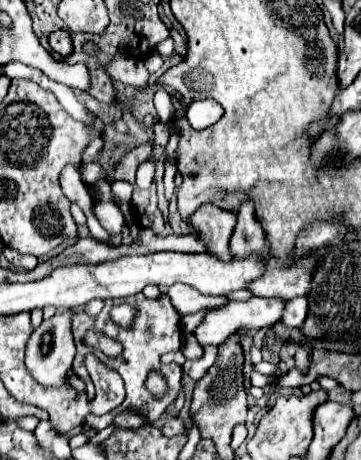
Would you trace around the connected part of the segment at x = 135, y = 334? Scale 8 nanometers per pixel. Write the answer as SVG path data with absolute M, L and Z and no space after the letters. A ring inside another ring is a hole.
M139 292L139 294L131 296L131 298L127 298L125 304L131 304L131 306L137 308L137 314L135 314L135 320L133 320L131 328L123 328L123 326L119 326L117 322L111 320L109 312L111 312L111 308L113 308L115 302L121 302L121 300L105 300L105 306L103 306L101 314L95 316L95 318L91 318L91 316L87 316L87 314L83 314L83 312L73 312L73 318L71 318L71 330L73 330L73 338L75 338L75 346L77 346L77 354L75 354L73 360L73 370L85 380L86 394L89 399L95 397L95 388L94 384L91 384L91 378L89 378L85 366L83 366L83 356L85 356L87 352L91 352L91 346L87 346L87 344L83 342L87 330L99 330L101 334L107 334L109 338L115 338L115 340L123 346L123 354L121 354L119 358L109 358L105 364L121 374L121 378L123 378L123 382L125 382L127 398L123 400L123 404L121 404L119 408L115 408L115 410L109 412L109 414L103 414L103 416L89 414L89 416L85 418L85 424L89 424L91 428L95 428L97 432L103 430L103 428L107 428L107 426L113 422L113 418L115 418L119 412L127 410L127 408L139 410L139 412L145 414L151 422L157 420L157 418L167 410L167 406L177 398L177 394L179 394L179 390L181 390L181 376L183 376L181 366L177 366L177 364L161 364L161 356L163 356L165 352L177 352L177 350L181 348L181 334L183 334L183 330L181 330L181 318L179 318L179 314L173 310L173 306L171 306L171 302L169 302L169 296L163 292L163 294L159 294L155 300L149 300L149 298L143 296L143 292ZM149 370L161 370L161 372L165 374L165 378L167 378L169 390L167 390L167 394L165 394L161 400L153 398L153 396L145 390L145 378L147 378Z

